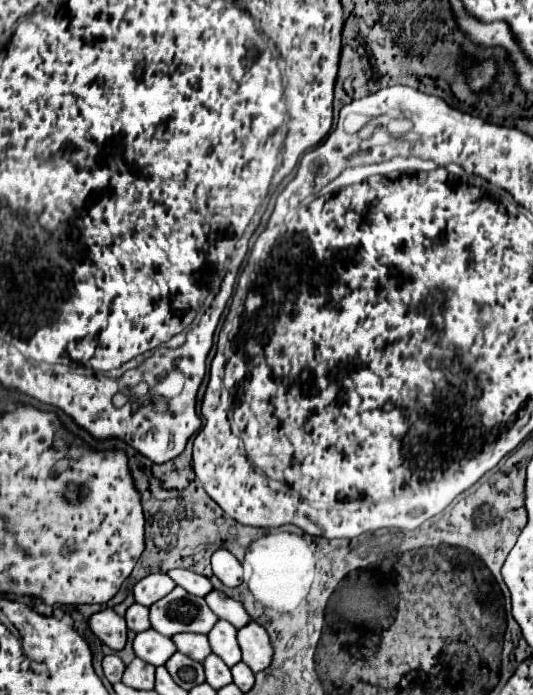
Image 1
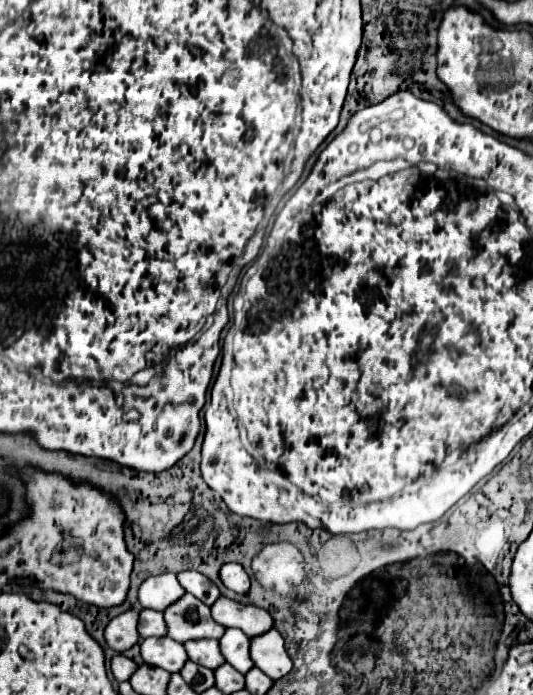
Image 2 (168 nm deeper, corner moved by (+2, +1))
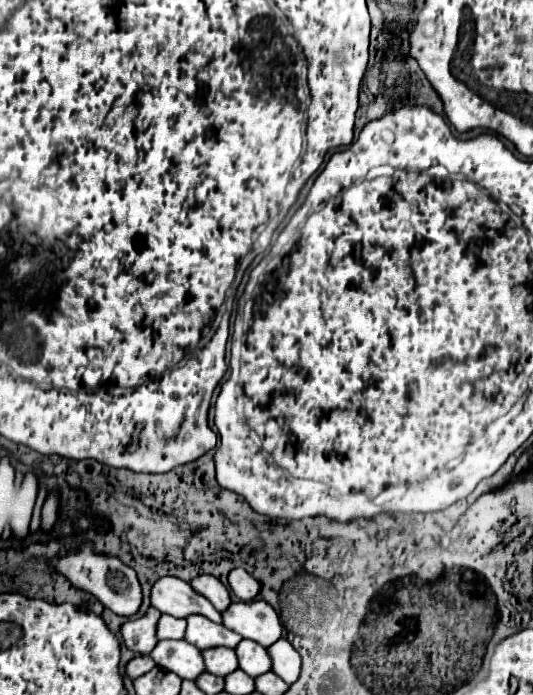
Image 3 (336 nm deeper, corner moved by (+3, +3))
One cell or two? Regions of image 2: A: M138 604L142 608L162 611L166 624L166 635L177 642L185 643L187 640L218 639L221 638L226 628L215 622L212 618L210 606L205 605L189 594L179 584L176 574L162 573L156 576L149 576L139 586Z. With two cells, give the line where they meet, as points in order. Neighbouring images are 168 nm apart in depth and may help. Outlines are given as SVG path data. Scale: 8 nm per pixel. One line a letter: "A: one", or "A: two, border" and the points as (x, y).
A: two, border (186, 592), (172, 601), (162, 611)

